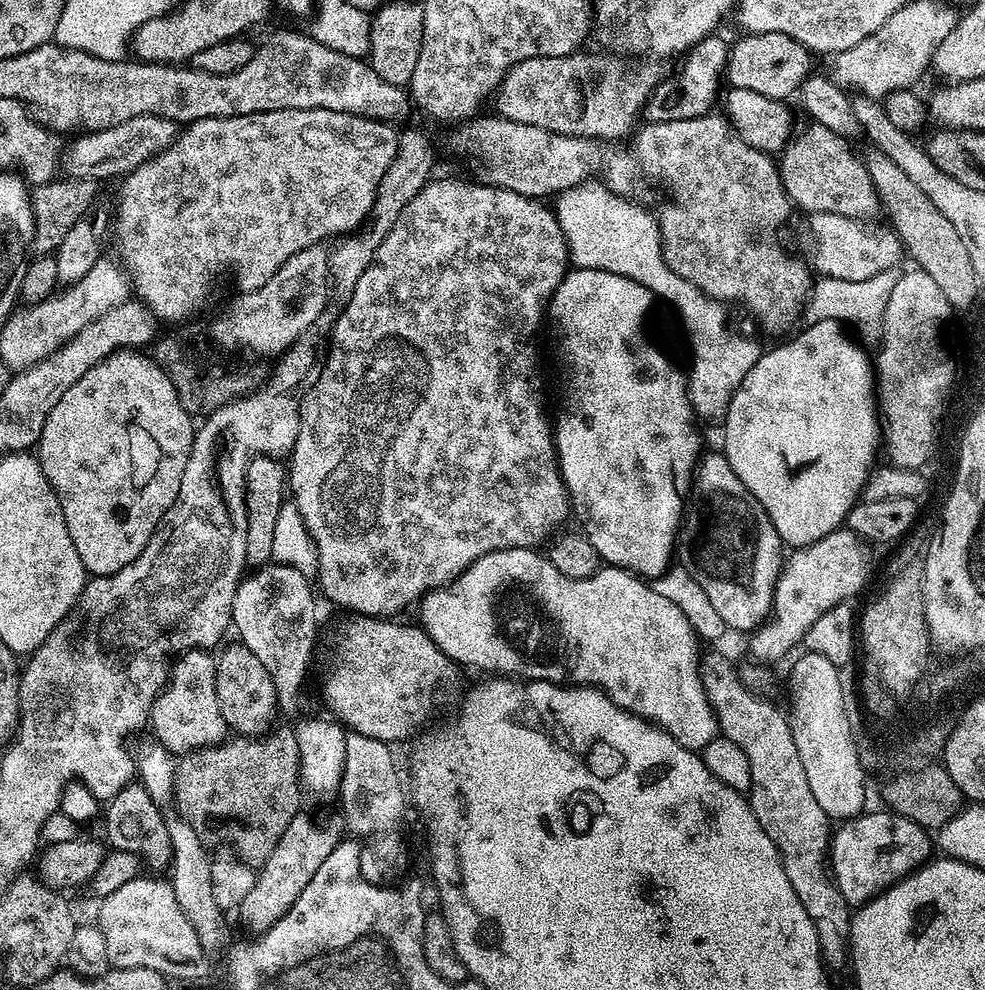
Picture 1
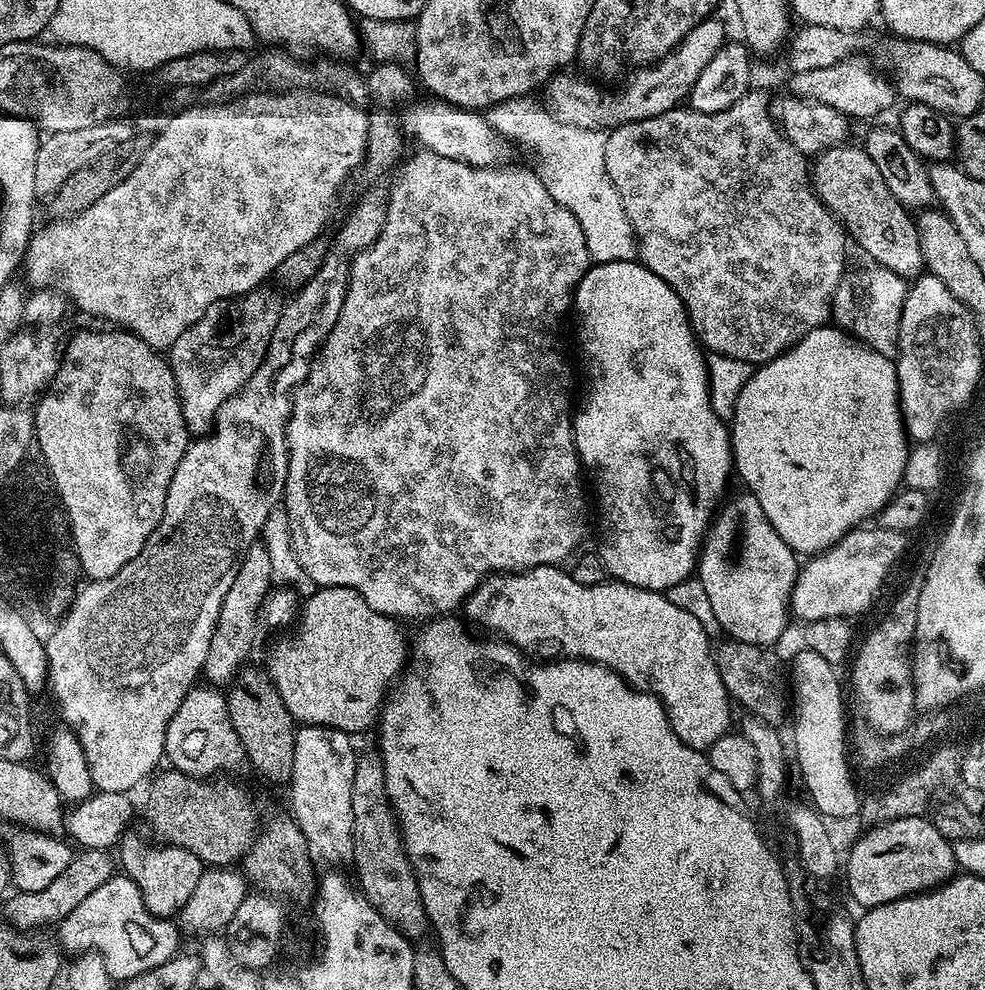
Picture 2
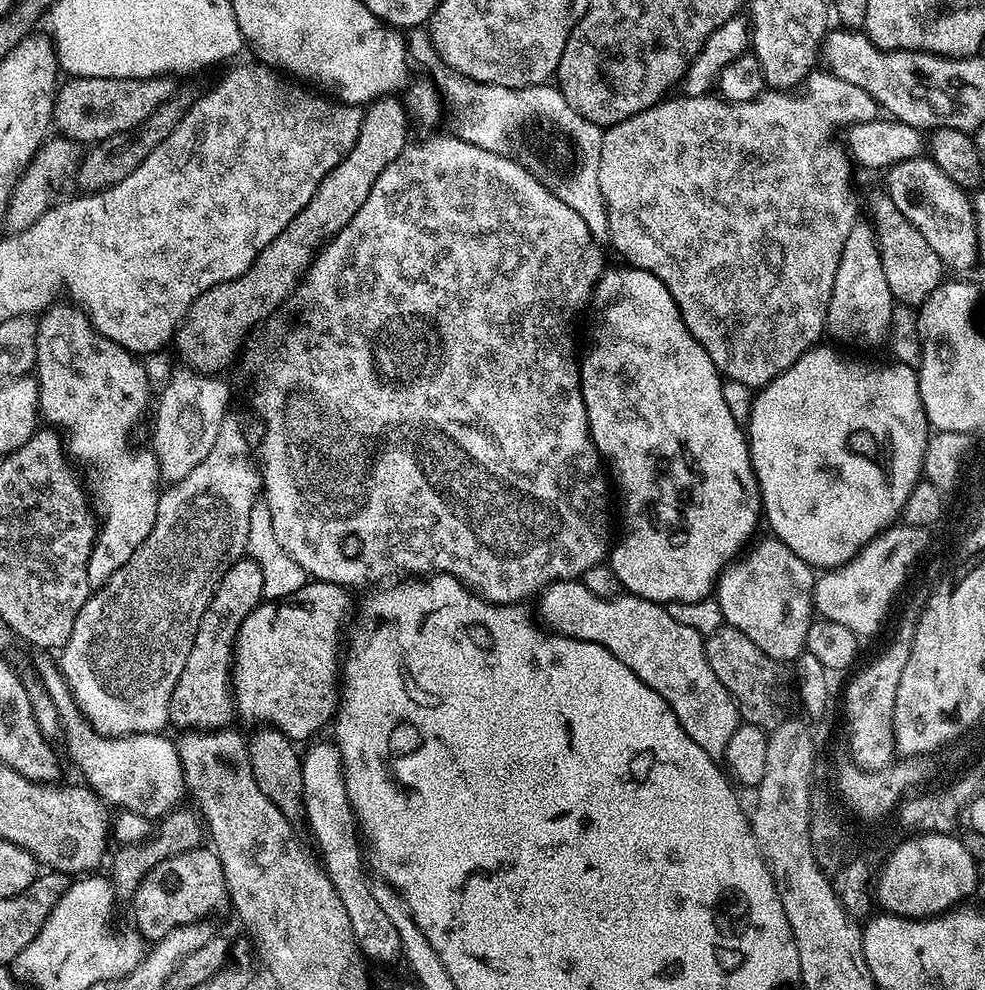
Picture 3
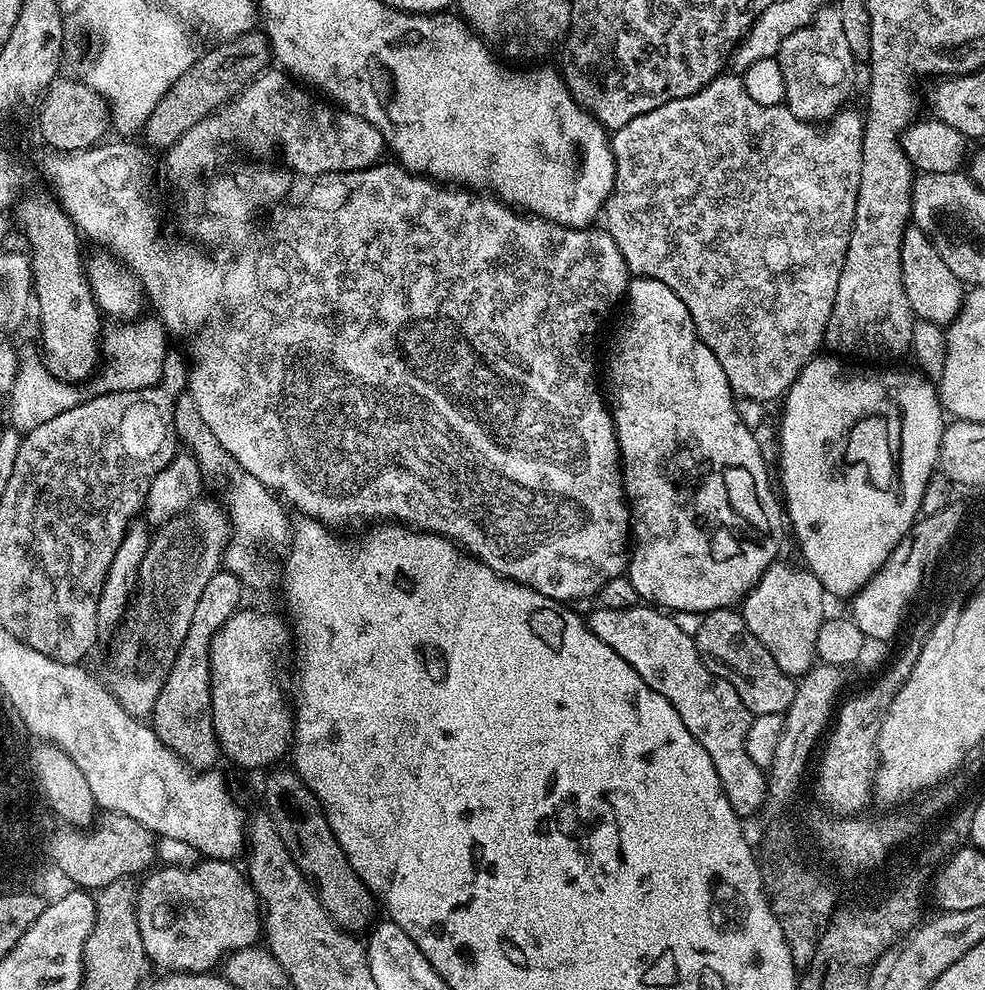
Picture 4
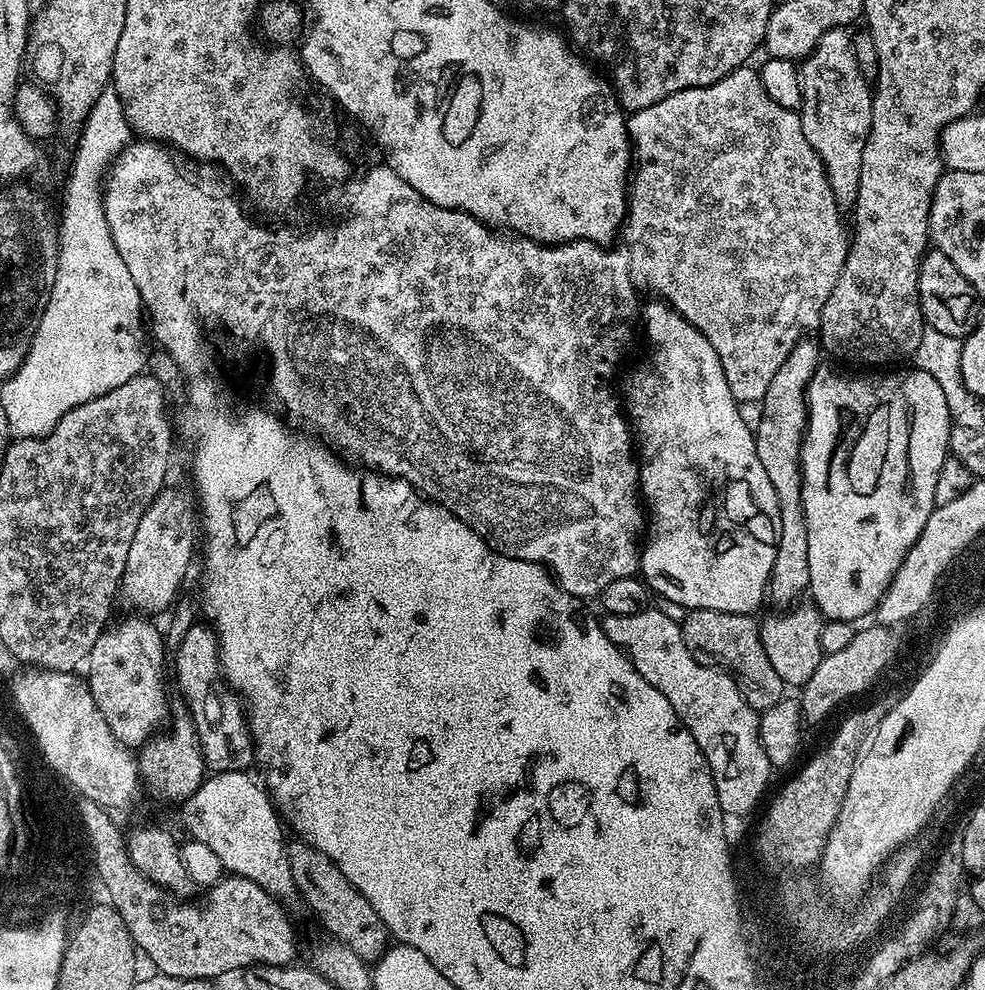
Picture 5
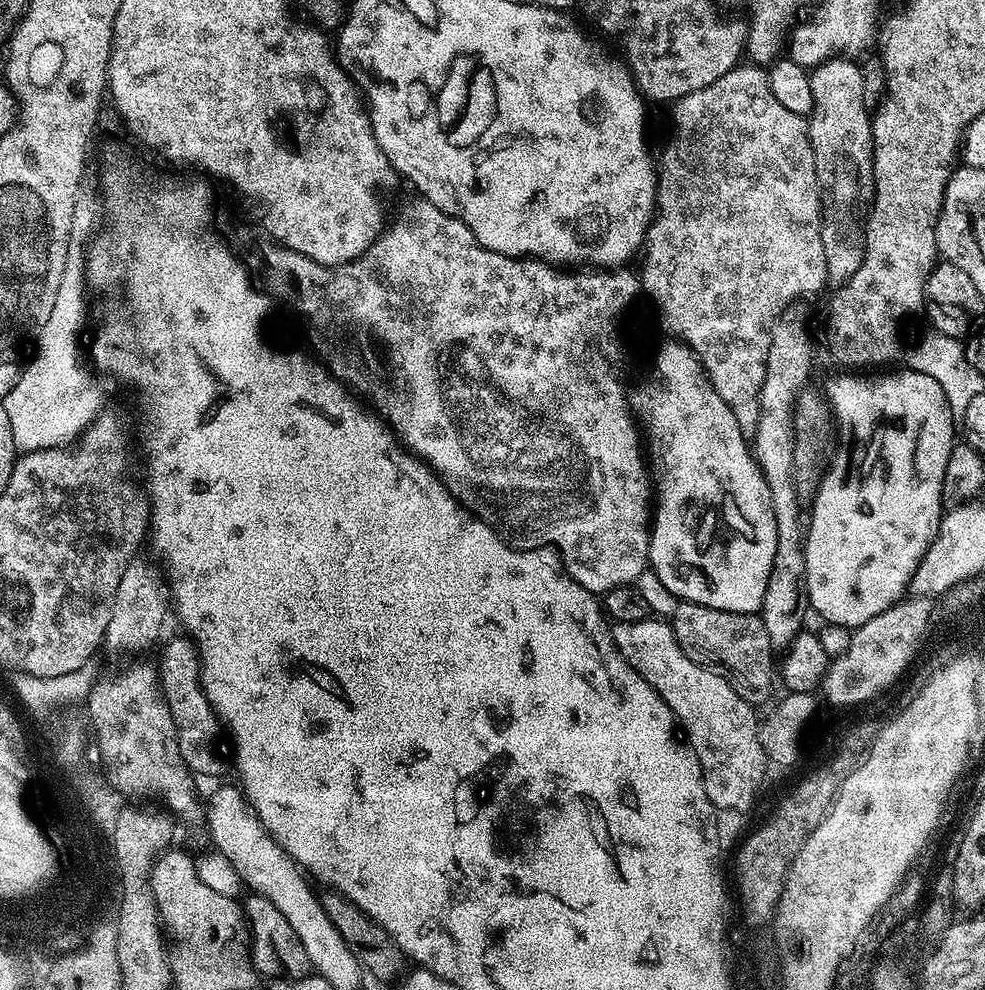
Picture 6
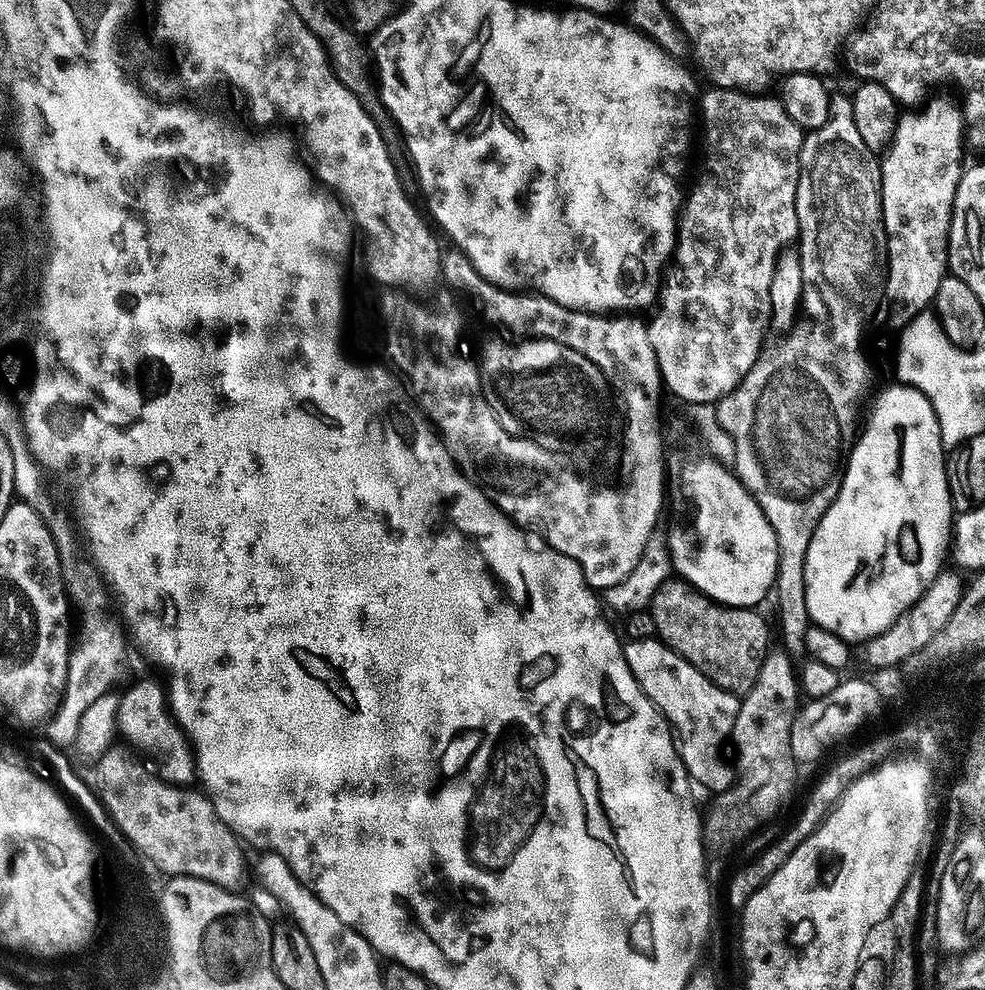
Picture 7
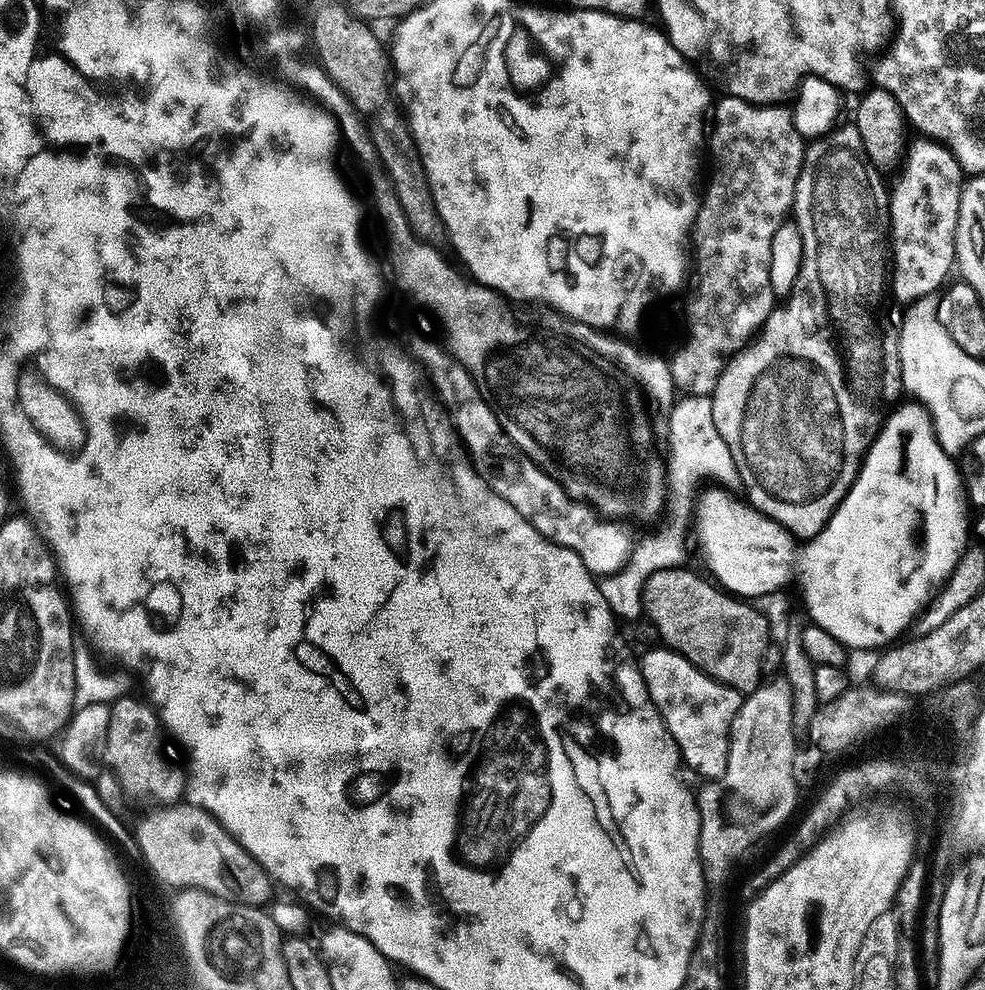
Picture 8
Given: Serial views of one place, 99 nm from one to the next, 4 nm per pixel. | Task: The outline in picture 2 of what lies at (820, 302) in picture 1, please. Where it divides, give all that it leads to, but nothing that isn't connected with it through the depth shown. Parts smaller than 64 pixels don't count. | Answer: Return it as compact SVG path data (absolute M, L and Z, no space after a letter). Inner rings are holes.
M872 266L869 269L864 276L864 301L856 304L855 290L848 282L841 282L836 288L836 293L832 295L832 316L839 327L850 330L855 339L878 350L878 354L895 357L900 350L898 326L910 284L905 277L894 274L892 270L879 266Z

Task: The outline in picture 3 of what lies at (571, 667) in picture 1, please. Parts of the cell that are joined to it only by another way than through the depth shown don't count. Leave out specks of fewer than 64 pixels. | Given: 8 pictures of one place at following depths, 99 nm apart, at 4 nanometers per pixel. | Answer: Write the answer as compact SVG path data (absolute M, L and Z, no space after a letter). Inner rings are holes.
M560 580L557 584L551 584L549 588L539 593L539 600L541 616L539 619L553 633L569 636L575 640L593 640L598 646L610 650L610 654L626 662L626 666L630 666L630 670L634 670L634 674L638 674L638 678L642 678L642 682L646 682L650 690L654 690L665 700L670 710L674 710L682 730L686 730L686 734L690 734L690 738L698 742L698 746L702 746L706 754L710 754L713 758L723 757L726 742L730 742L730 737L742 721L736 703L732 701L732 695L728 693L726 686L722 686L722 682L718 682L718 674L710 670L710 662L704 649L705 637L700 636L698 630L690 630L690 626L674 622L667 607L654 600L643 600L640 596L631 594L621 594L612 600L607 600L595 597L584 583L574 580Z

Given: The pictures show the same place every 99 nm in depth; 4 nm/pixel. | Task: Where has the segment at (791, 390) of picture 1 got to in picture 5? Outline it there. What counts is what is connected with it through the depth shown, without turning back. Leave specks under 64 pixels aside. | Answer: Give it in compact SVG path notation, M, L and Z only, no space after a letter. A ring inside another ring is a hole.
M909 366L905 372L888 370L885 376L828 376L827 367L817 368L808 384L808 426L804 429L804 443L800 445L800 479L802 480L802 502L806 514L806 530L810 538L810 600L820 609L821 617L828 620L847 620L857 622L867 612L875 613L884 591L890 586L898 566L906 558L910 546L918 542L918 534L926 526L934 502L934 486L938 483L938 470L942 470L942 462L950 454L952 438L952 422L954 413L948 407L946 394L942 394L942 386L930 378L918 367Z

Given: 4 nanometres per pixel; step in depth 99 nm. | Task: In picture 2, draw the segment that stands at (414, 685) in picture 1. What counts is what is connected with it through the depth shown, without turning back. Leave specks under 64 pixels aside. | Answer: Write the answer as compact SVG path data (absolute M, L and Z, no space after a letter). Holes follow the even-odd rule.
M342 586L317 587L315 591L308 601L299 605L300 629L269 654L266 663L268 679L278 690L297 725L321 725L349 734L364 732L371 724L373 727L377 723L390 689L405 671L410 655L409 641L404 641L401 625L393 617L373 610L362 594Z

